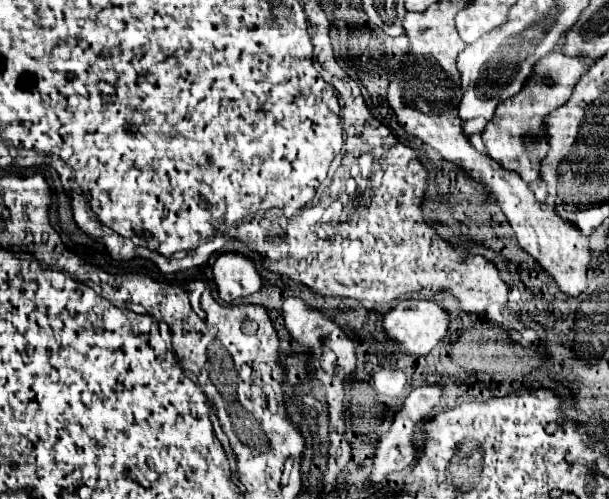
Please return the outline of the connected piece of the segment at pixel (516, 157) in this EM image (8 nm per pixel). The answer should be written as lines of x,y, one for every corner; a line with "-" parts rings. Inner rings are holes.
558,50
538,60
538,64
530,72
534,80
526,80
518,96
512,96
502,106
498,106
494,118
486,124
482,132
482,140
486,144
488,156
494,158
502,168
518,172
522,180
532,184
540,176
542,160
550,150
550,140
546,136
546,118
552,110
556,110
570,98
574,84
580,80
580,76
588,72
590,64
592,62
586,60
586,56
562,56
562,52
-
542,76
550,76
554,84
546,88
546,84
542,84

